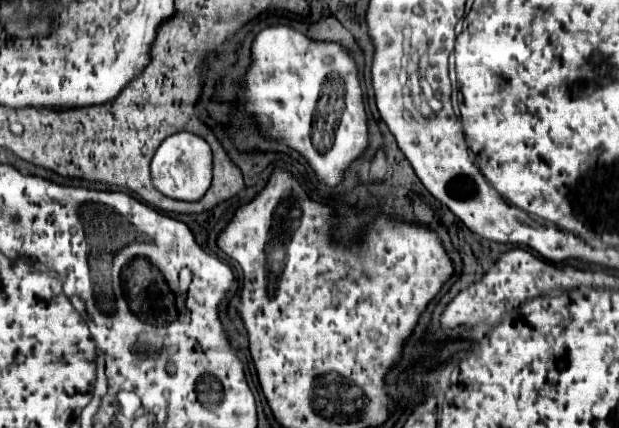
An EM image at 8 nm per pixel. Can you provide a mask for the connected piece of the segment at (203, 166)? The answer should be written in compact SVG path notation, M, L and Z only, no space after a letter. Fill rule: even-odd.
M177 132L165 138L151 160L151 182L155 190L159 190L161 194L173 200L183 200L183 202L199 200L211 184L211 148L209 144L201 136L191 134L191 132Z

